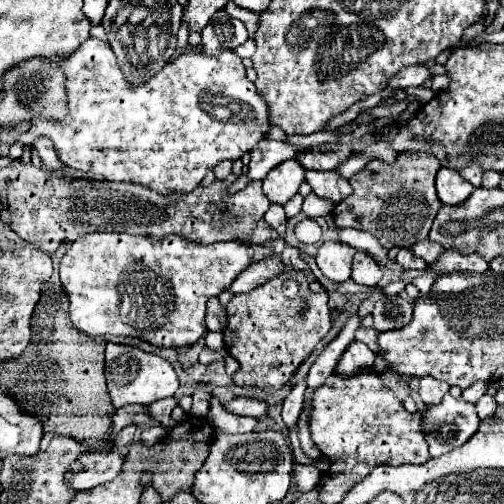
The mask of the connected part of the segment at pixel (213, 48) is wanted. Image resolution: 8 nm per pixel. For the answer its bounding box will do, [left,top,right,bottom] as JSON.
[201,10,247,54]

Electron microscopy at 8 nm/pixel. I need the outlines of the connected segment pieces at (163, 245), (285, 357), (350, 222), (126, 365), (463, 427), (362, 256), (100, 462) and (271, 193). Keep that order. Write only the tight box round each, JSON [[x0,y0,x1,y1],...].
[[48,232,253,346],[223,270,329,388],[333,152,441,250],[105,342,179,408],[421,394,479,456],[351,250,383,286],[69,448,125,490],[263,160,305,204]]

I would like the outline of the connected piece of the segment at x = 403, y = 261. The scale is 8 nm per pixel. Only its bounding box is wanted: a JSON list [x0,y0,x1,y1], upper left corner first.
[397,250,427,270]

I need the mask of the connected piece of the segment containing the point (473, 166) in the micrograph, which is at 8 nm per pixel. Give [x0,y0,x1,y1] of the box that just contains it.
[459,162,483,186]

